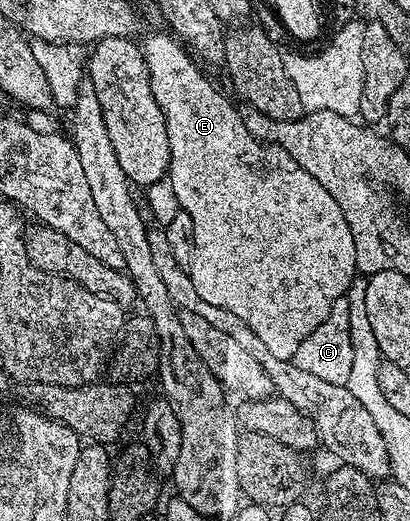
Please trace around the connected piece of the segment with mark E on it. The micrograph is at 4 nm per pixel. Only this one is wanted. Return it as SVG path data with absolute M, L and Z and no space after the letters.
M158 31L150 35L146 40L141 40L142 56L148 65L148 77L152 85L152 93L156 97L156 103L162 107L164 121L168 129L168 147L170 149L170 170L168 178L172 181L172 189L176 189L176 197L181 210L192 217L192 233L194 234L194 252L192 253L192 265L188 269L192 277L192 285L200 298L208 301L208 305L217 305L220 309L228 309L234 316L240 317L252 333L257 333L260 342L281 359L293 360L296 349L300 349L308 333L328 317L332 305L336 305L338 299L343 298L350 289L350 282L356 277L358 266L356 265L356 245L352 241L352 229L348 229L348 221L344 221L344 213L340 205L336 205L336 197L308 173L299 163L286 152L283 147L276 147L272 143L263 141L252 130L249 122L241 115L216 88L210 84L210 79L194 64L195 56L173 34Z

